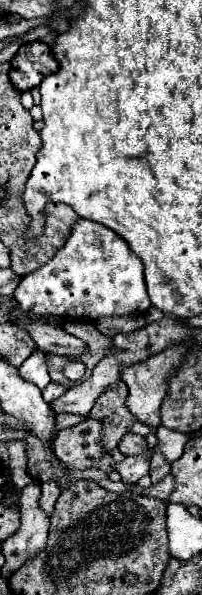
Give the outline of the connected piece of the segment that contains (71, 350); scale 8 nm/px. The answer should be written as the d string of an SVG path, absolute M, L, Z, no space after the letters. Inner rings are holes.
M23 324L25 330L31 334L35 340L37 348L47 352L47 354L57 354L57 356L71 356L71 358L81 358L87 354L87 344L79 340L77 336L67 334L63 328L53 326L53 324Z

